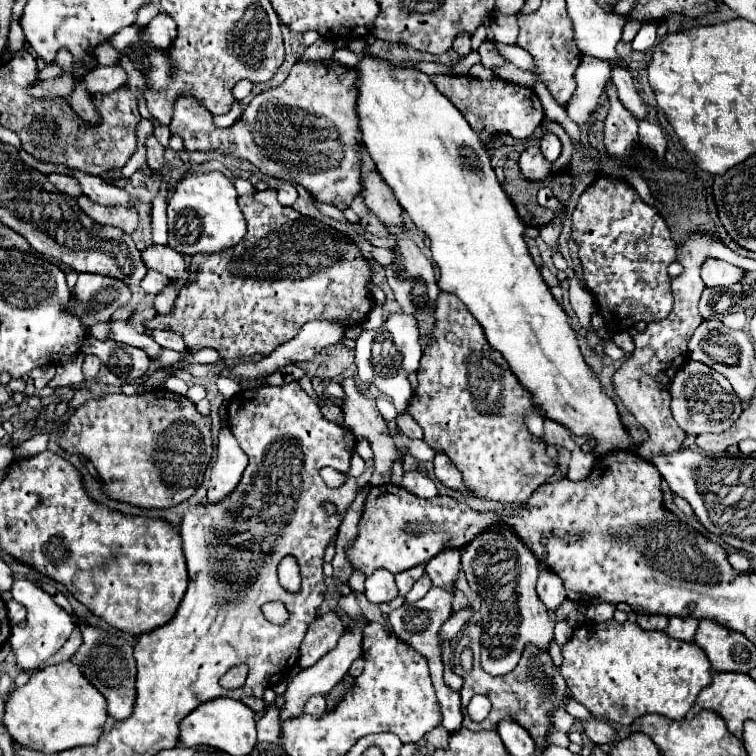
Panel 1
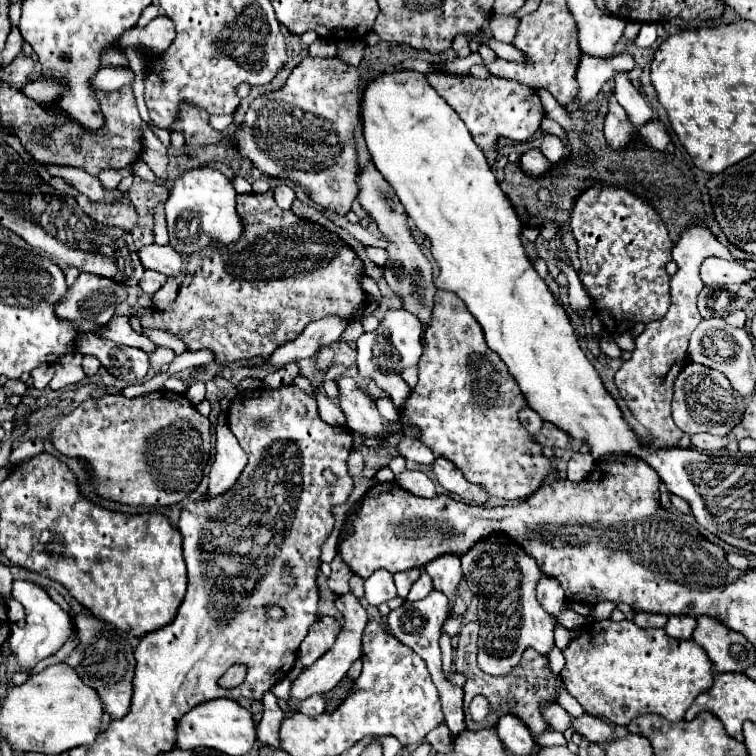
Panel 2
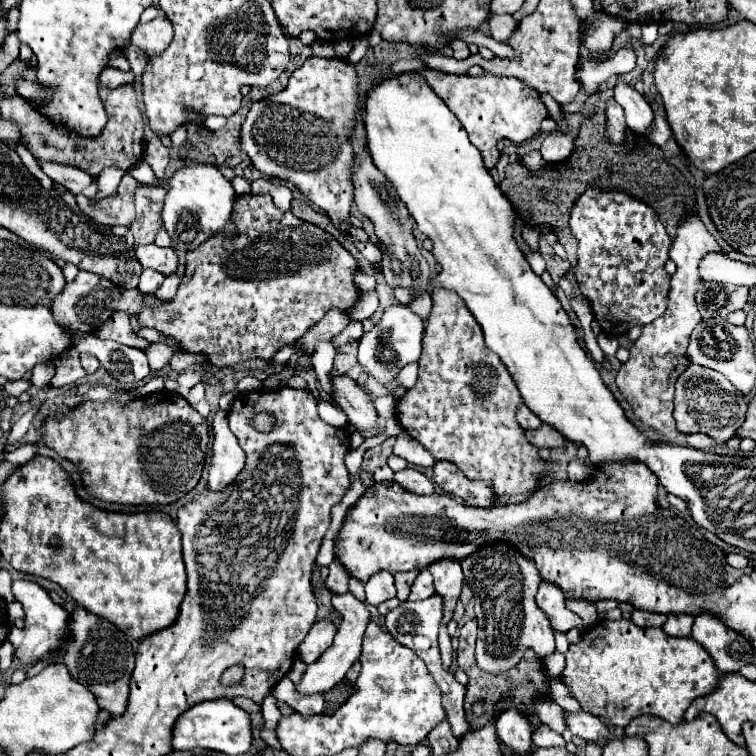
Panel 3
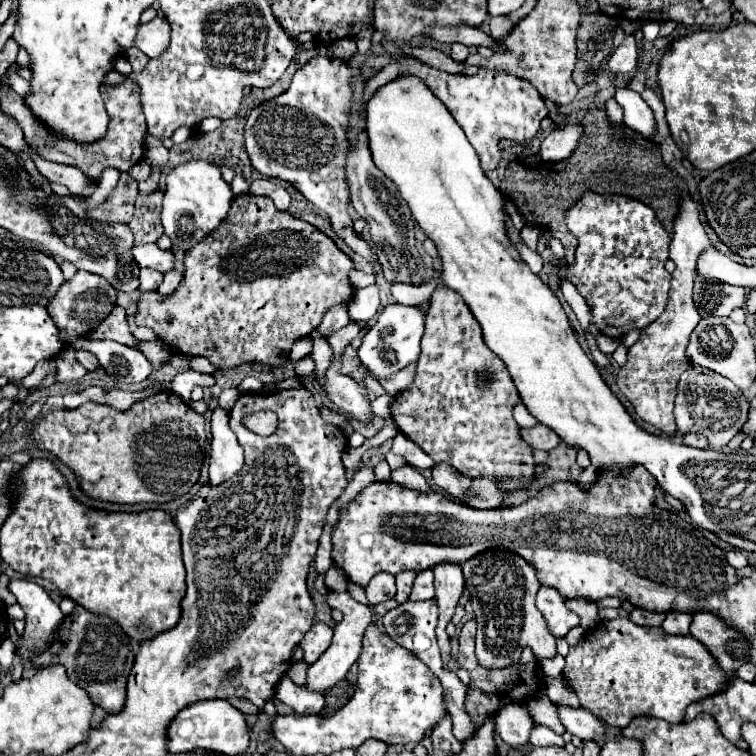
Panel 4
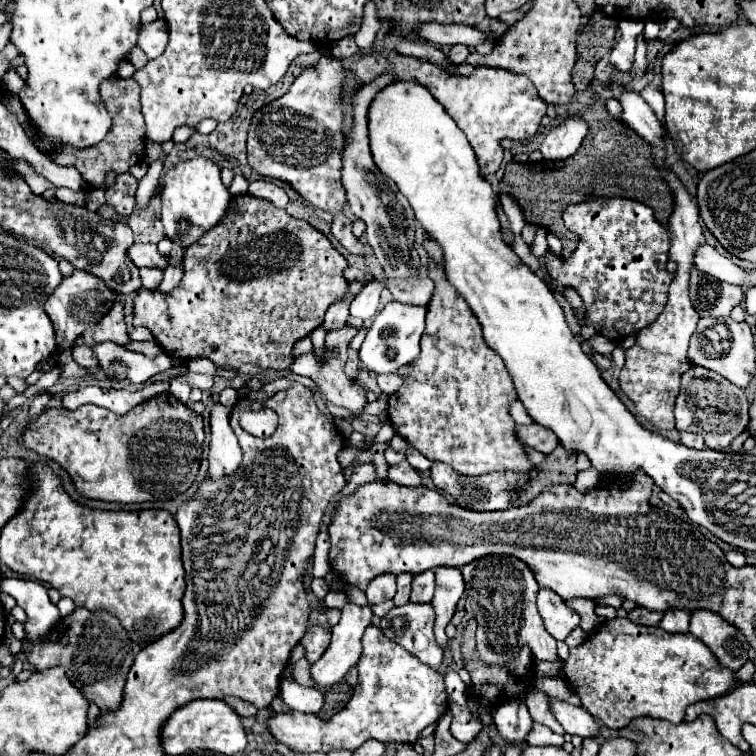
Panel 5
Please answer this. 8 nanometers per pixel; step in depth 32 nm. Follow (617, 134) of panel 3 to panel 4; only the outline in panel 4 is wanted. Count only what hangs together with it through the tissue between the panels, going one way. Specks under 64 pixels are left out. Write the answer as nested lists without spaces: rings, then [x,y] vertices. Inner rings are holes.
[[[610,98],[606,102],[606,112],[608,112],[608,116],[610,116],[610,120],[614,124],[622,124],[622,108],[620,108],[620,104],[614,98]]]

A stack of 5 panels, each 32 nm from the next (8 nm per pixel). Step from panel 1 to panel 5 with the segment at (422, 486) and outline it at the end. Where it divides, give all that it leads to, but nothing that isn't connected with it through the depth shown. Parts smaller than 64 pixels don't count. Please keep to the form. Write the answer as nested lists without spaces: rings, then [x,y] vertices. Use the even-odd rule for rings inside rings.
[[[406,460],[398,464],[388,464],[388,478],[404,486],[422,486],[420,474]]]

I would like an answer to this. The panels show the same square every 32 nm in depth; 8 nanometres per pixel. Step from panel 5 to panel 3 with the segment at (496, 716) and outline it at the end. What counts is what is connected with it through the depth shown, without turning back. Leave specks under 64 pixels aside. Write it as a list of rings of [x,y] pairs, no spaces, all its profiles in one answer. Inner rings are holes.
[[[508,708],[508,712],[500,712],[500,716],[496,716],[496,732],[498,738],[516,754],[530,752],[532,724],[528,724],[528,720],[524,720],[524,716],[516,712],[516,708]]]

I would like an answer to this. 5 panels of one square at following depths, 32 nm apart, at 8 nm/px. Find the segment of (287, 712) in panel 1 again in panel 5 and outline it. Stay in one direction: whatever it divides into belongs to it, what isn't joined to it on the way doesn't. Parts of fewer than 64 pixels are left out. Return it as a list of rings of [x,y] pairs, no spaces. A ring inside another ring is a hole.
[[[330,590],[328,596],[324,598],[326,606],[338,606],[342,610],[342,616],[340,616],[340,622],[332,628],[332,642],[328,646],[328,650],[322,654],[322,658],[312,664],[312,678],[316,680],[316,684],[320,688],[326,688],[326,686],[332,686],[336,682],[340,682],[346,672],[358,662],[360,658],[360,652],[362,652],[362,634],[366,630],[366,626],[370,624],[372,620],[372,608],[370,604],[364,604],[364,606],[356,606],[356,604],[350,604],[346,602],[346,594],[344,592],[334,592]]]

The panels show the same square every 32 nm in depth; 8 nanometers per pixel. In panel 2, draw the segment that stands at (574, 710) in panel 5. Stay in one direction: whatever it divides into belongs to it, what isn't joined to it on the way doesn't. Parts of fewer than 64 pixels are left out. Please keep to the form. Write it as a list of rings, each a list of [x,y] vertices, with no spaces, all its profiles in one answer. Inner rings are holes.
[[[590,714],[572,718],[570,726],[576,734],[580,734],[582,738],[596,742],[596,744],[606,744],[606,742],[610,742],[610,736],[612,736],[612,728],[604,720],[590,716]]]

